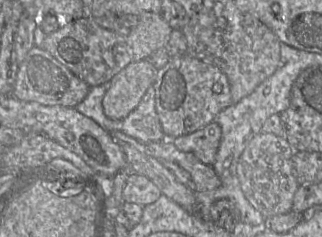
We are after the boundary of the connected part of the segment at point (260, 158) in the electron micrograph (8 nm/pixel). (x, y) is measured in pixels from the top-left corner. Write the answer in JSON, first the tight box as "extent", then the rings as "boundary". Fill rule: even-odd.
{"extent":[237,133,300,218],"boundary":[[[259,133],[239,157],[237,176],[243,195],[264,218],[286,214],[292,210],[293,198],[300,186],[294,176],[294,153],[295,151],[284,137]]]}

